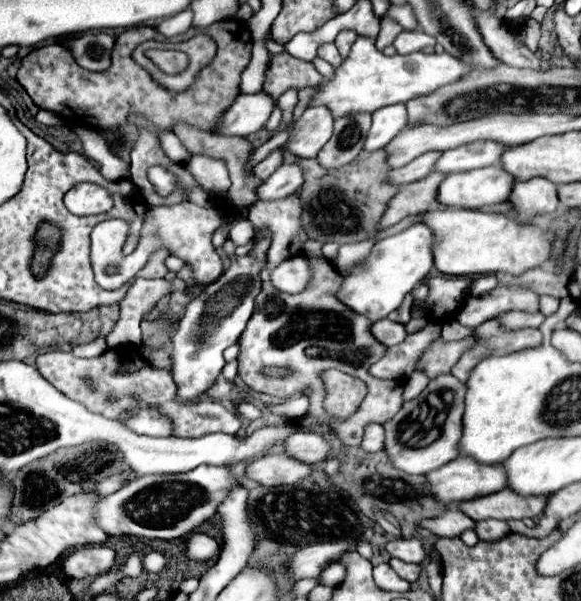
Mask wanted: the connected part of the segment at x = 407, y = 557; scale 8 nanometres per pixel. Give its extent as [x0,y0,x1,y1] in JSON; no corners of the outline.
[385,538,425,564]

